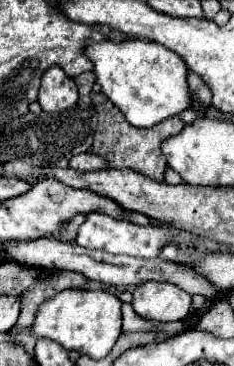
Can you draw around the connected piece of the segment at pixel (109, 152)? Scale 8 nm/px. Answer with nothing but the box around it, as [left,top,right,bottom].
[91,93,183,181]

